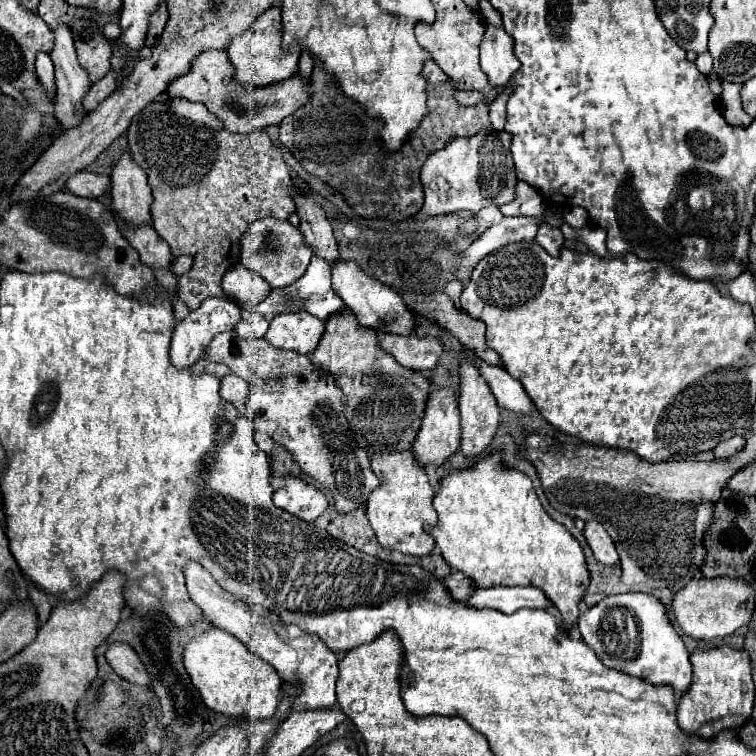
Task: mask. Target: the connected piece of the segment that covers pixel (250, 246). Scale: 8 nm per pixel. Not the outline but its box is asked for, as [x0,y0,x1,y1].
[240,217,312,287]

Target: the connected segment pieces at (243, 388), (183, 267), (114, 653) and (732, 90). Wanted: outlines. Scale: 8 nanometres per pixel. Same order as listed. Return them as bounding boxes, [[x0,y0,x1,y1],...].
[[220,373,250,411],[170,255,194,275],[106,643,150,685],[720,81,752,127]]

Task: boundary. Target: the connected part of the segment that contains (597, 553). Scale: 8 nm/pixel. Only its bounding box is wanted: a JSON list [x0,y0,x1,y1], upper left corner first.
[584,521,618,565]

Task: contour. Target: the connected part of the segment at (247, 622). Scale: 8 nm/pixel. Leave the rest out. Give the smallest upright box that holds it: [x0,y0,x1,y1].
[184,561,338,709]

